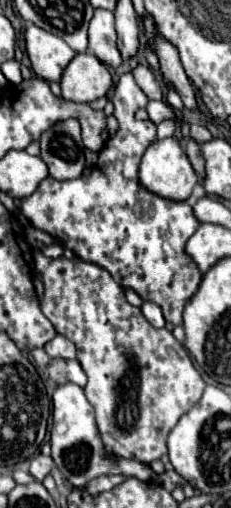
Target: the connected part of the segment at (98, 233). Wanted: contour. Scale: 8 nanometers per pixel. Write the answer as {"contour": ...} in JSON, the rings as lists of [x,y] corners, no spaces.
{"contour":[[[128,72],[120,76],[120,80],[114,86],[112,102],[116,106],[114,116],[120,124],[118,132],[106,142],[106,146],[100,150],[100,158],[96,168],[90,176],[80,176],[76,180],[54,180],[46,178],[40,182],[38,190],[30,194],[28,198],[22,198],[20,210],[30,220],[30,224],[38,230],[44,230],[56,238],[62,240],[64,248],[70,248],[78,258],[98,264],[100,268],[106,268],[114,280],[122,288],[132,288],[142,300],[156,302],[166,322],[172,322],[174,326],[182,324],[182,310],[190,296],[198,290],[198,284],[202,280],[200,270],[196,268],[194,260],[184,252],[186,240],[196,232],[200,226],[198,220],[192,214],[192,208],[188,202],[172,202],[164,200],[148,190],[144,190],[138,182],[138,164],[146,148],[156,140],[156,126],[148,120],[140,122],[134,118],[138,108],[146,108],[148,98],[140,90],[140,86],[134,82],[134,76]]]}

